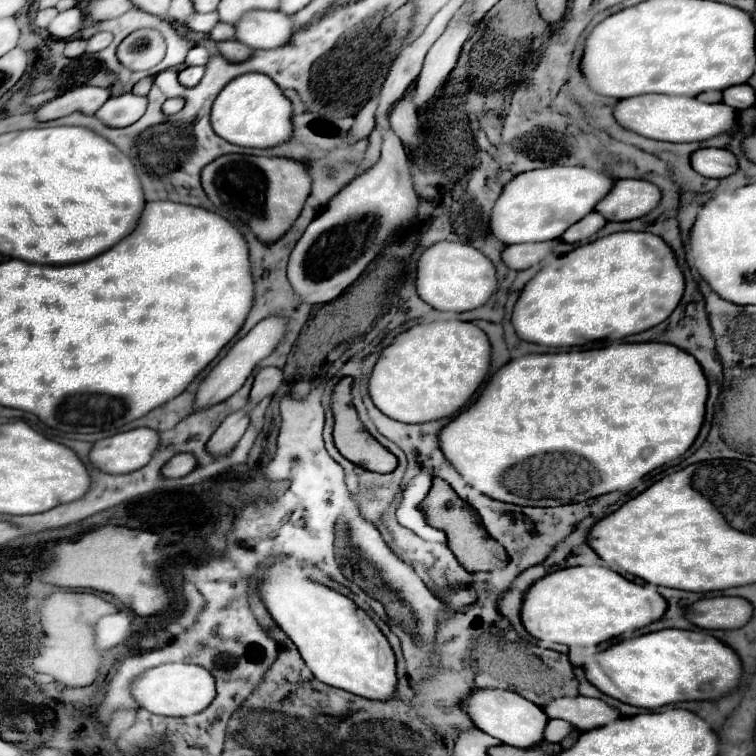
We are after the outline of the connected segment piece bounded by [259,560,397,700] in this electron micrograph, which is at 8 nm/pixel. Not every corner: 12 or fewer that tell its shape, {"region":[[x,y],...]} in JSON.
{"region":[[275,562],[259,598],[313,676],[369,700],[395,654],[351,598]]}

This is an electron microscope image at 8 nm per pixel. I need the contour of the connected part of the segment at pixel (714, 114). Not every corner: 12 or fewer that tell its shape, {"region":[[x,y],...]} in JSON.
{"region":[[641,94],[615,120],[645,138],[701,142],[735,126],[731,106]]}

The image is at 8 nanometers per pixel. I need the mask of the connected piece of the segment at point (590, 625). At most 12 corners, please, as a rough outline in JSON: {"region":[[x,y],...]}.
{"region":[[605,566],[531,586],[521,622],[545,642],[597,646],[667,602]]}

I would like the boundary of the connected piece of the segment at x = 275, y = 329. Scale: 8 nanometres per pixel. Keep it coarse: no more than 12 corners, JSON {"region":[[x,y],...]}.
{"region":[[285,320],[251,328],[199,382],[193,410],[235,394],[275,350]]}

